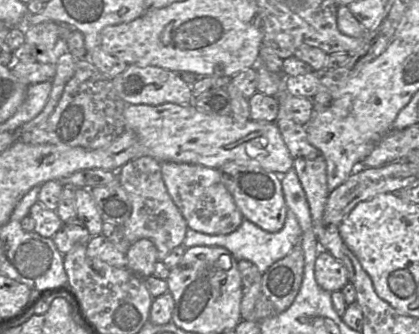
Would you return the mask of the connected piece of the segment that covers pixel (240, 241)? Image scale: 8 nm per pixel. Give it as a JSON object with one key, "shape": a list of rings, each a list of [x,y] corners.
{"shape":[[[288,210],[285,224],[275,233],[267,232],[249,220],[244,220],[232,233],[227,235],[209,235],[188,229],[182,245],[187,248],[194,246],[220,246],[229,250],[236,259],[254,263],[262,273],[273,263],[283,258],[296,245],[299,245],[303,231],[295,214]]]}

